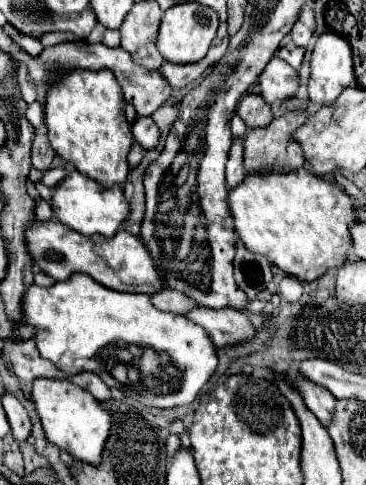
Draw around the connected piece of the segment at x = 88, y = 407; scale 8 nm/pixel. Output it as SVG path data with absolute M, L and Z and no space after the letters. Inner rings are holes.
M38 378L32 386L32 400L36 404L36 412L40 416L48 442L70 452L76 460L88 464L102 462L102 448L106 446L112 418L108 410L104 410L104 406L98 400L94 400L94 396L90 396L90 392L76 388L70 380Z

